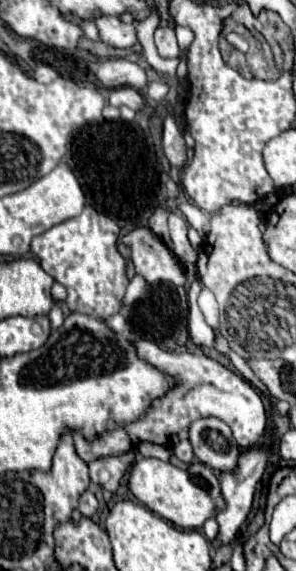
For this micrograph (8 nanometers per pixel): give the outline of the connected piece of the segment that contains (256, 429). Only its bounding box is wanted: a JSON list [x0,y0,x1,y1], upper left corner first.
[125,341,267,449]

